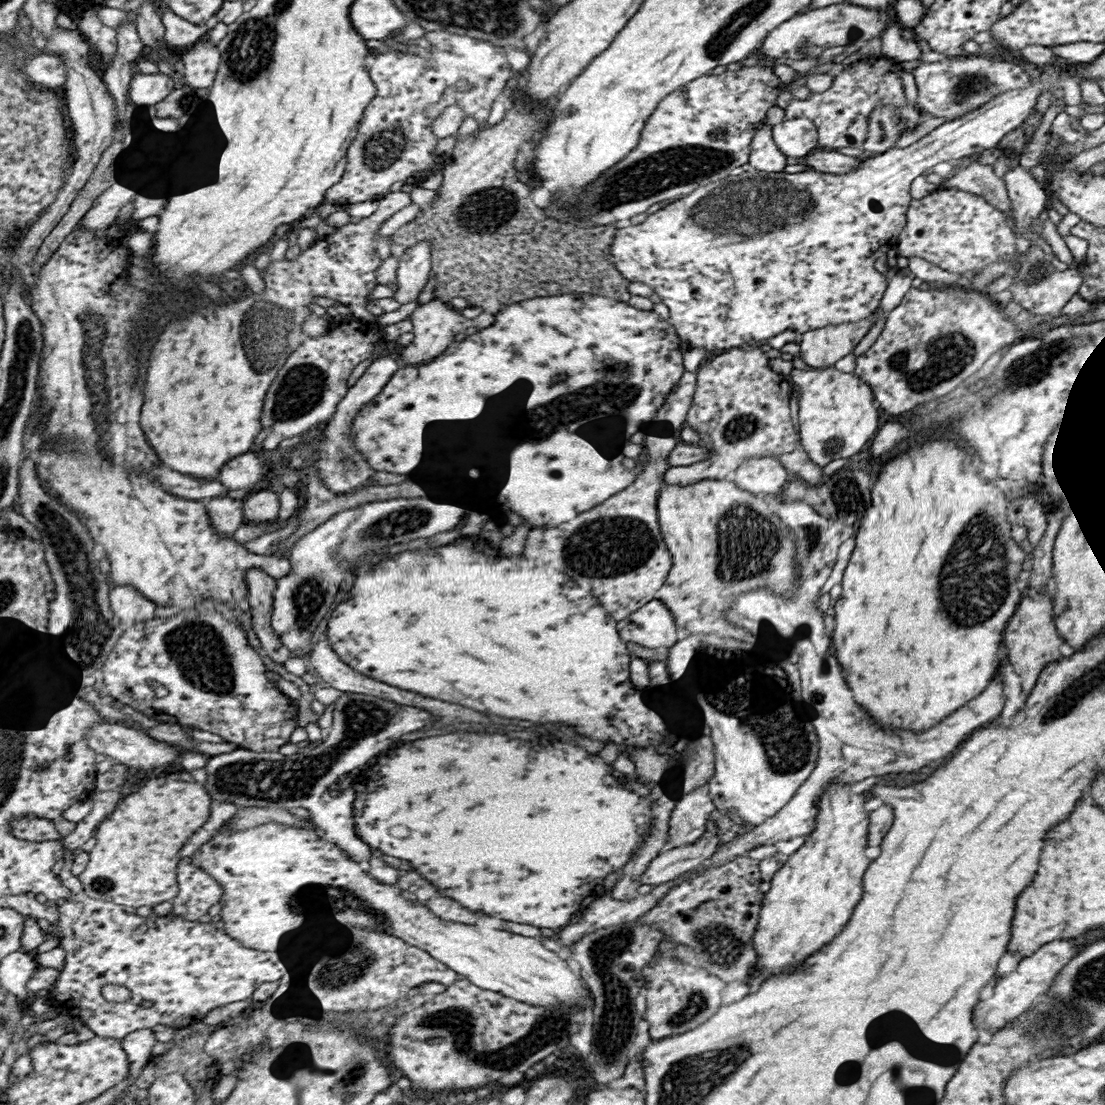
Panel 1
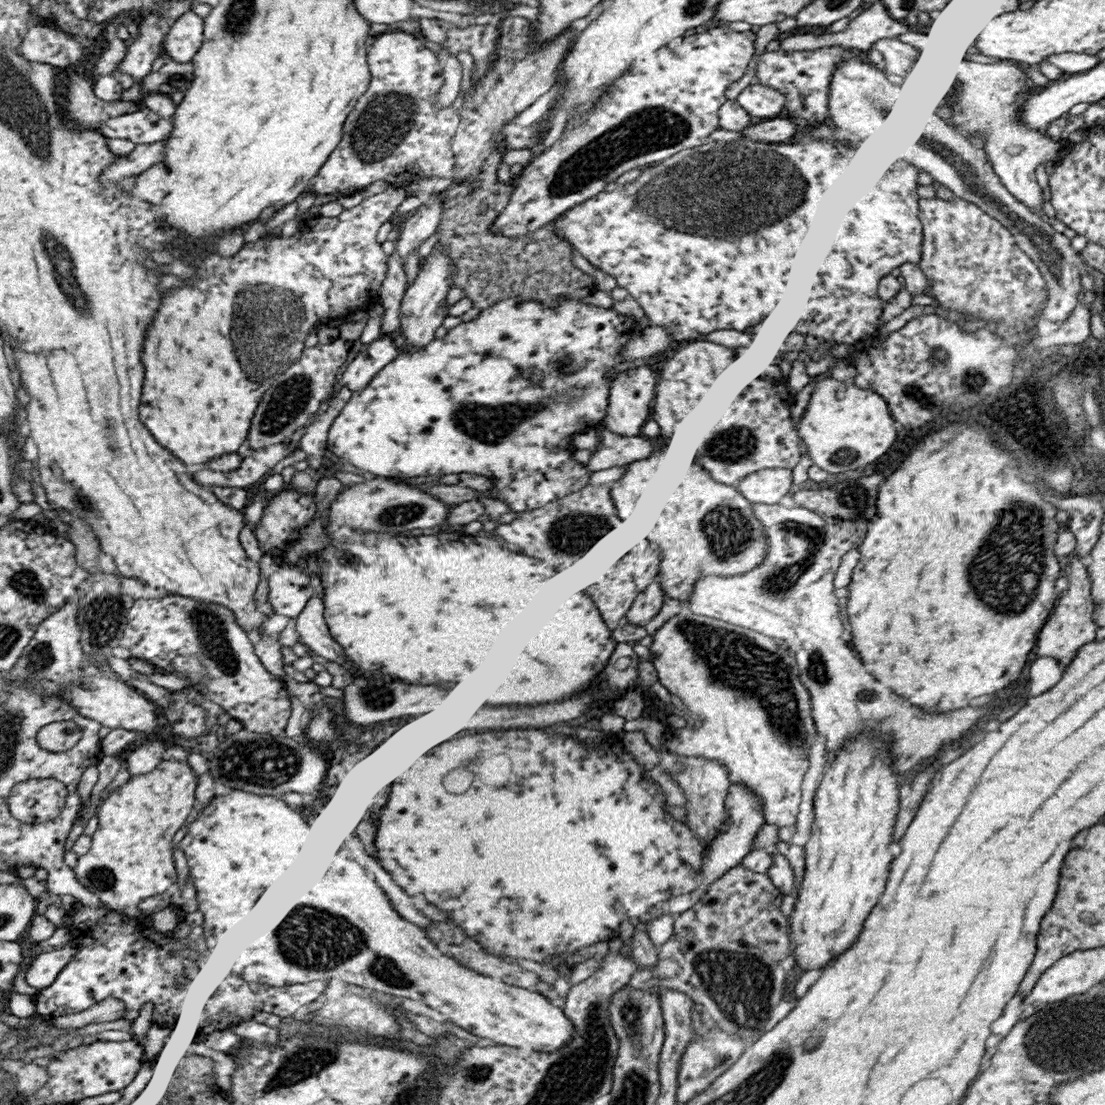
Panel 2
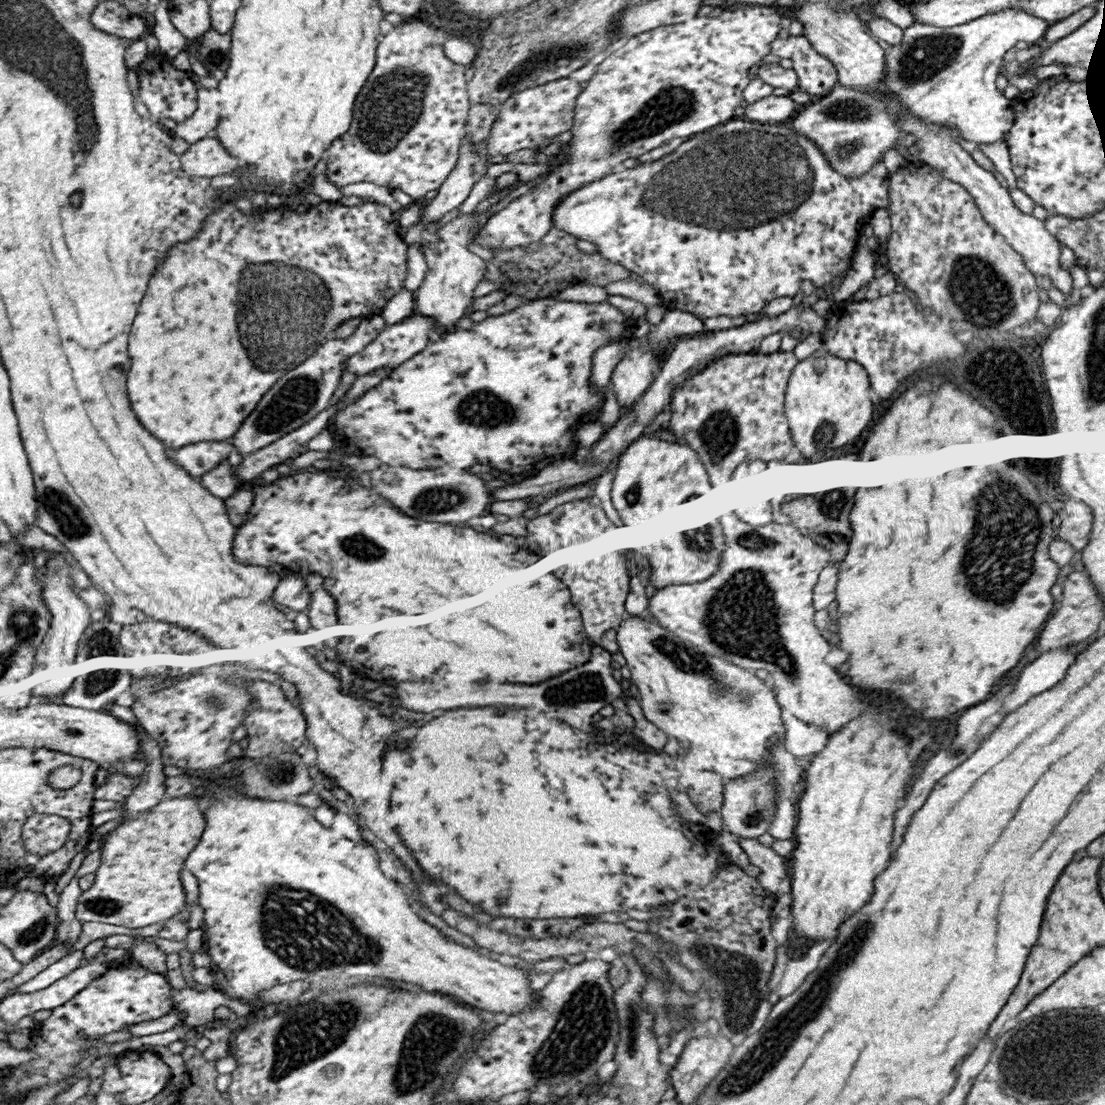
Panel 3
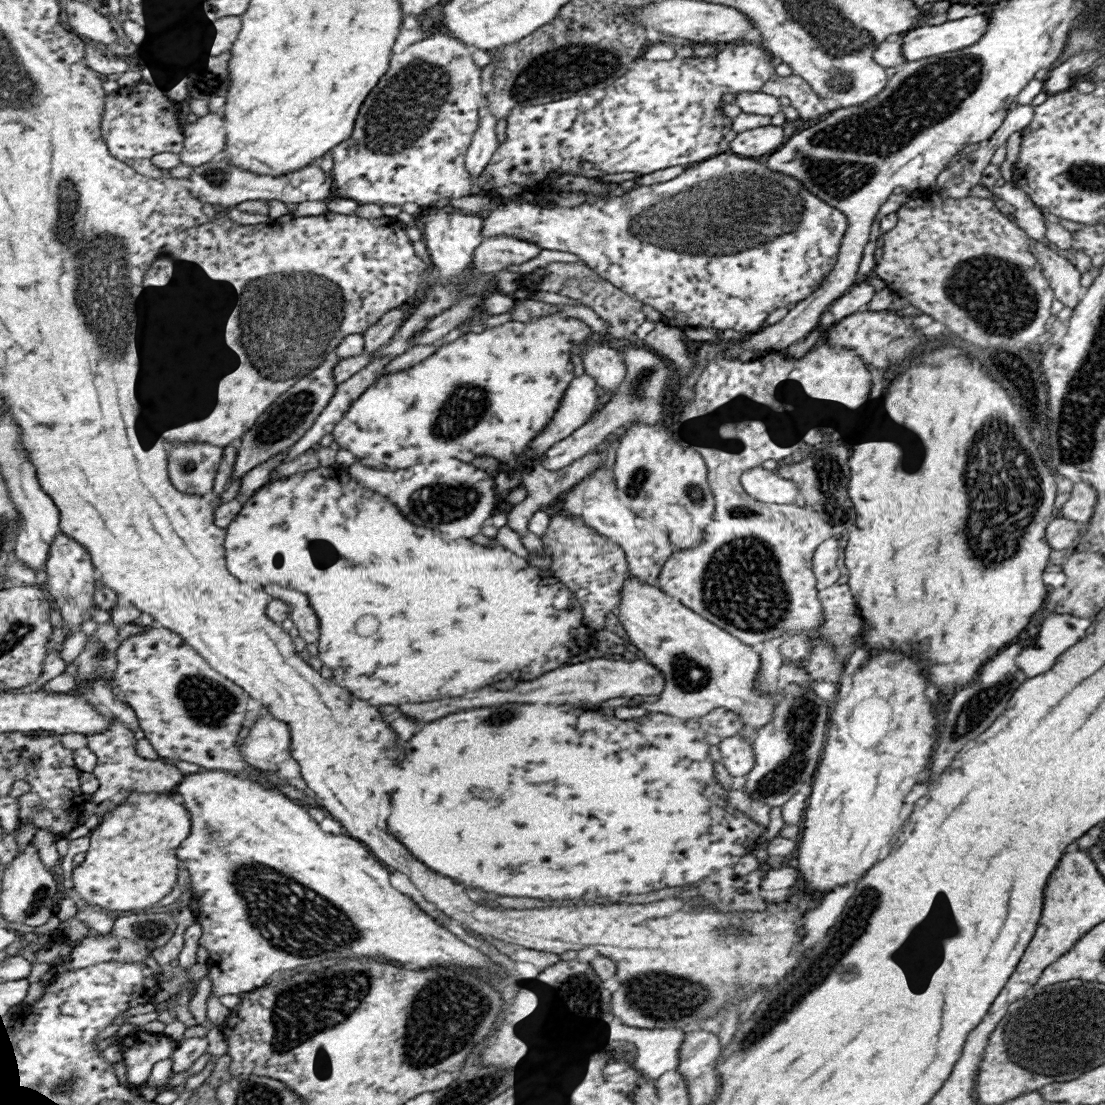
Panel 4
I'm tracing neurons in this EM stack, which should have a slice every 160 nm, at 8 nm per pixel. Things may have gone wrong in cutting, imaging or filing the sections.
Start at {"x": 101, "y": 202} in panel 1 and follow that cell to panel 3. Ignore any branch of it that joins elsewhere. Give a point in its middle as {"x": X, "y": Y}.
{"x": 210, "y": 109}

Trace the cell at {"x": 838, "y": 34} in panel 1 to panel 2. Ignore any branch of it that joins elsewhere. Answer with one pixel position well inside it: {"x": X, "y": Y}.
{"x": 759, "y": 9}

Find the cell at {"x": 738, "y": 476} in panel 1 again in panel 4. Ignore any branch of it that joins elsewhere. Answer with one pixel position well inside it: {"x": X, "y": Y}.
{"x": 766, "y": 486}

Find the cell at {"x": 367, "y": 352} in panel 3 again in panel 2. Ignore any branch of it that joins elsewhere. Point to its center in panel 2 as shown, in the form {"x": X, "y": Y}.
{"x": 356, "y": 376}

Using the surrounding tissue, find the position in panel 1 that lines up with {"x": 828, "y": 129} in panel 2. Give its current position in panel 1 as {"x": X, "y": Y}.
{"x": 856, "y": 153}

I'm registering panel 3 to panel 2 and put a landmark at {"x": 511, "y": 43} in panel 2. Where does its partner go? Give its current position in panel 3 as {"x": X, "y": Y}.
{"x": 519, "y": 31}

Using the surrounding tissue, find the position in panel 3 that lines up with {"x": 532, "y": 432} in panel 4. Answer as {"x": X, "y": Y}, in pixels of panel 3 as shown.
{"x": 538, "y": 428}

